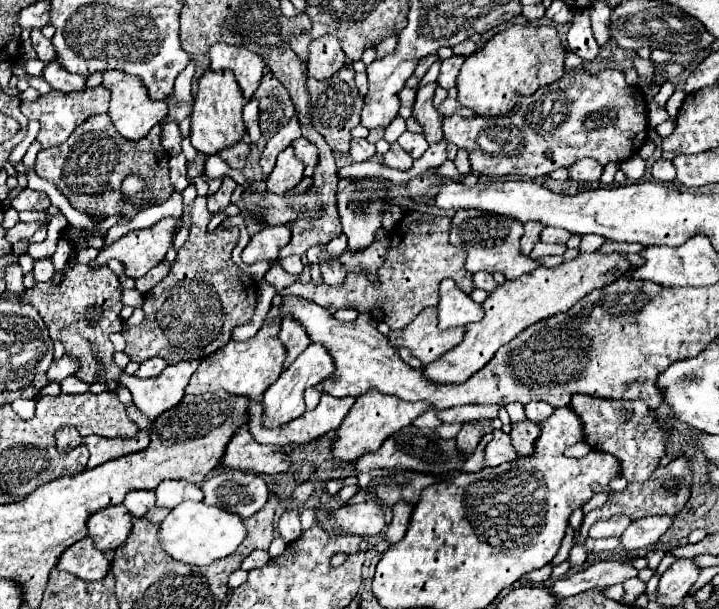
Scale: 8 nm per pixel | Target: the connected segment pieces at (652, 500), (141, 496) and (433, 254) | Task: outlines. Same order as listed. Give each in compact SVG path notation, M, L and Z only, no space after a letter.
M677 458L665 468L657 468L649 480L645 482L631 482L623 492L609 492L607 502L595 510L591 510L581 524L581 534L575 540L575 544L581 544L587 538L587 530L591 524L597 520L607 520L613 514L627 514L631 520L639 520L645 516L655 516L655 514L679 514L683 506L687 504L691 496L691 486L693 486L693 472L691 472L691 462L689 458Z
M131 492L131 496L127 496L123 506L127 506L127 510L135 518L141 518L155 506L155 494L153 492Z
M435 216L435 228L431 224L411 226L409 232L393 232L393 246L387 252L387 260L379 270L379 284L371 284L367 276L349 272L341 286L330 286L323 282L315 285L291 284L283 288L281 296L297 296L315 302L323 308L357 308L359 312L371 314L375 320L387 322L393 330L405 328L415 316L427 306L437 306L439 302L439 284L445 278L457 278L465 272L467 252L449 242L449 216Z

